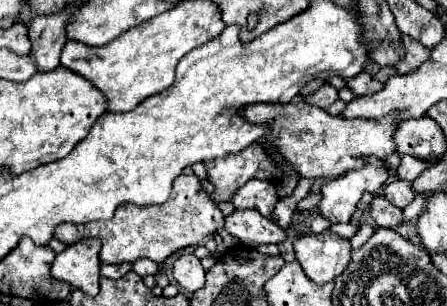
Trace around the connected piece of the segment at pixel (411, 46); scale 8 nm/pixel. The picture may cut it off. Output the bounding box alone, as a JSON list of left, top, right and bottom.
[396,36,430,74]

